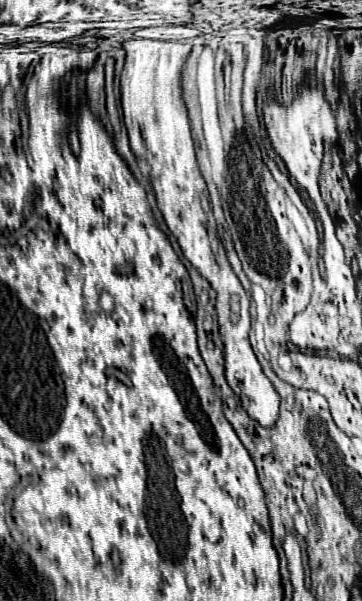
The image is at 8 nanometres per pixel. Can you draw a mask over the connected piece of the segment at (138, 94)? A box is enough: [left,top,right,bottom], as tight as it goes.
[121,38,281,428]

